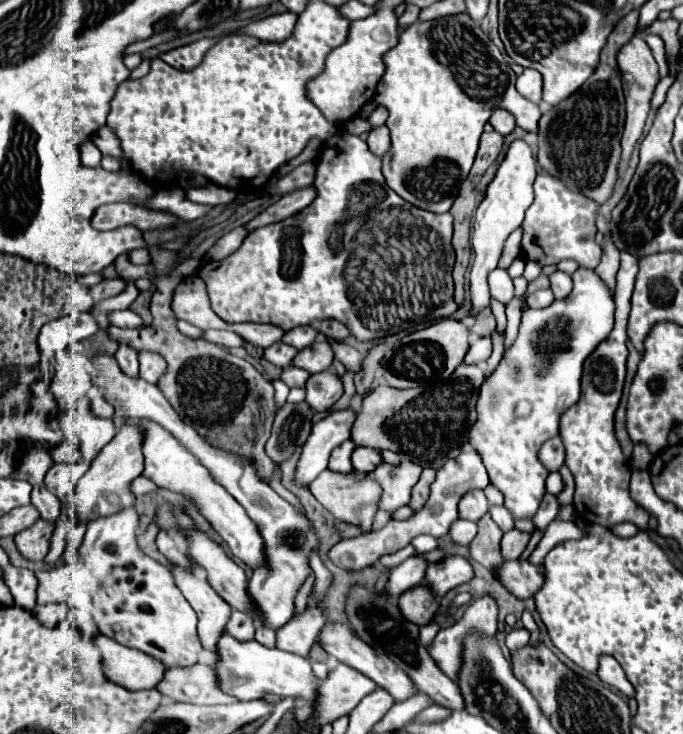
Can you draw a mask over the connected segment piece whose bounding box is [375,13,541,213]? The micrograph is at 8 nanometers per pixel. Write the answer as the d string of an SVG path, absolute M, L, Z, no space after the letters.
M467 13L409 25L399 35L399 43L387 51L383 63L387 71L379 79L375 91L377 105L389 111L387 127L391 131L391 151L383 157L383 175L387 185L415 207L431 213L447 213L451 209L459 185L469 175L483 125L489 121L493 109L509 109L521 129L537 131L541 109L517 93L513 69L505 63L493 41L483 33L481 25Z

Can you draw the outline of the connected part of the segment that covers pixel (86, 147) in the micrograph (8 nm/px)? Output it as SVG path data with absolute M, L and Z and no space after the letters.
M89 139L81 145L81 163L87 167L99 167L101 161L101 151L97 149L97 145Z

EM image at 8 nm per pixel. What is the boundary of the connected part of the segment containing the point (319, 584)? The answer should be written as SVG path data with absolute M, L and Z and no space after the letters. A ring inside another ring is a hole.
M311 551L309 555L309 565L315 573L315 585L313 585L313 597L317 599L323 599L329 583L331 583L331 573L327 571L327 567L323 565L321 557L319 557L319 551Z

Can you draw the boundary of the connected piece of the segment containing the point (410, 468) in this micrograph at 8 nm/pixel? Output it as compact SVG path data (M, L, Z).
M409 459L399 461L397 465L387 465L381 463L373 471L365 475L357 475L359 479L371 479L381 485L381 499L379 499L379 509L385 511L389 517L403 507L409 505L411 499L411 489L419 481L423 467L417 463L411 463Z

